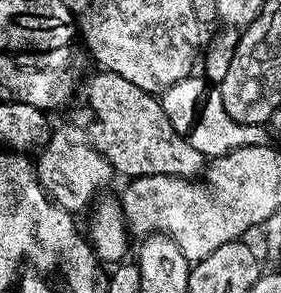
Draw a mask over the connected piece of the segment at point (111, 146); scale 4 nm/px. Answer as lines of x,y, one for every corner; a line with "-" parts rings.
99,69
98,74
87,73
78,83
72,99
73,125
83,131
86,139
108,160
115,175
126,174
127,179
148,176
176,176
197,179
204,170
204,159
176,128
164,112
155,95
136,88
124,76
111,70

